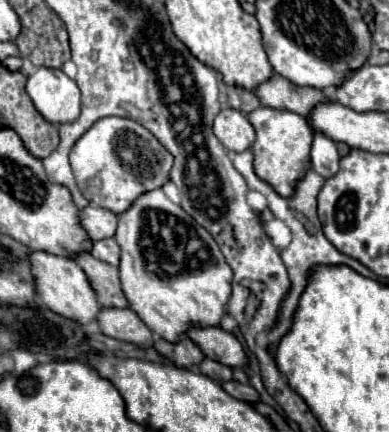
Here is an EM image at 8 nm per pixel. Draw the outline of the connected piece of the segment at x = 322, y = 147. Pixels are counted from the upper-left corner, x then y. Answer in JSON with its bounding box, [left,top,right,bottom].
[310,133,340,179]

